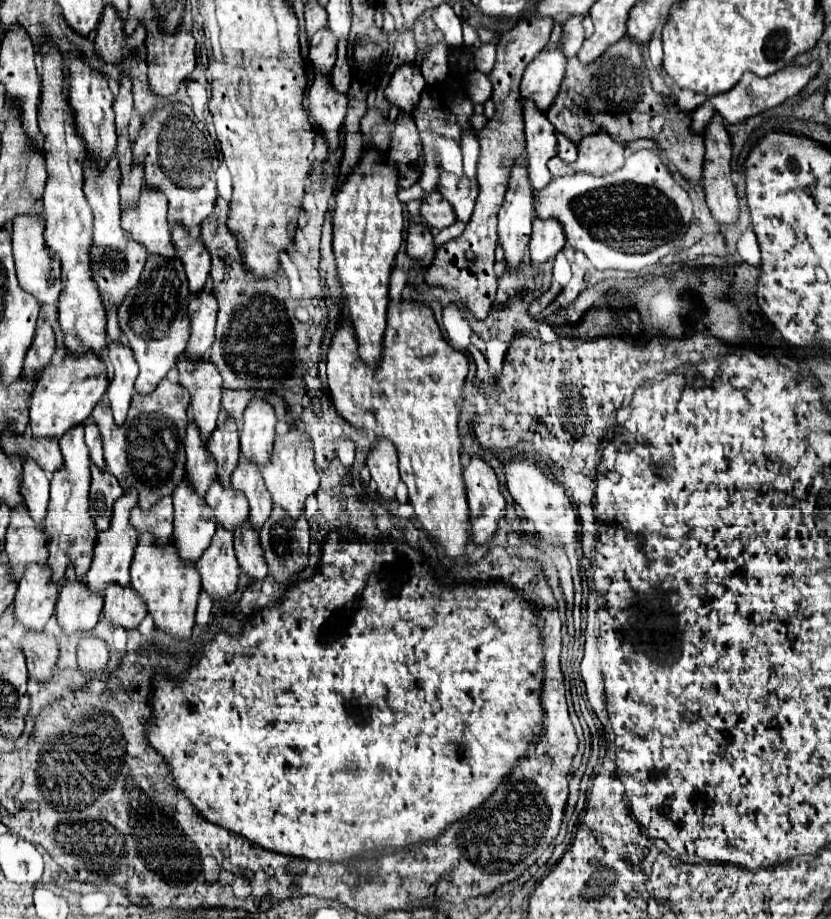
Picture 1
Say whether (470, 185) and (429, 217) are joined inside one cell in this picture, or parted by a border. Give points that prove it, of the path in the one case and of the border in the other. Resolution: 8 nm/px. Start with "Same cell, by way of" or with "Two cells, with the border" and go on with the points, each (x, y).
Two cells, with the border (437, 190), (452, 204), (452, 207), (456, 212), (457, 220)

